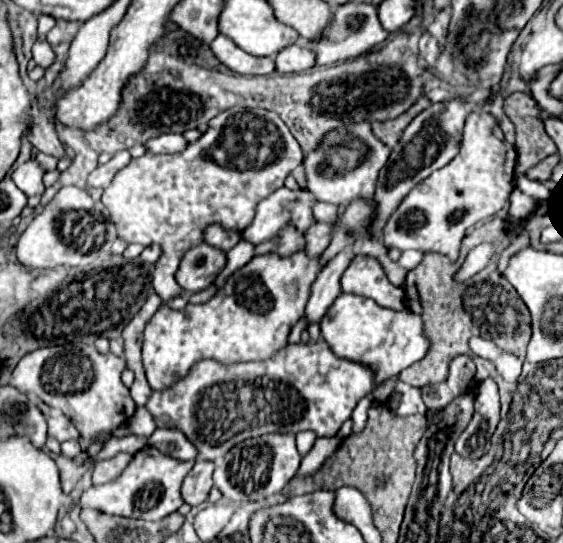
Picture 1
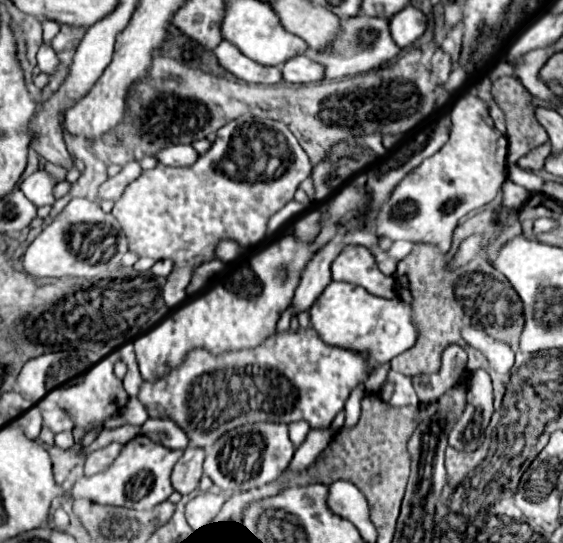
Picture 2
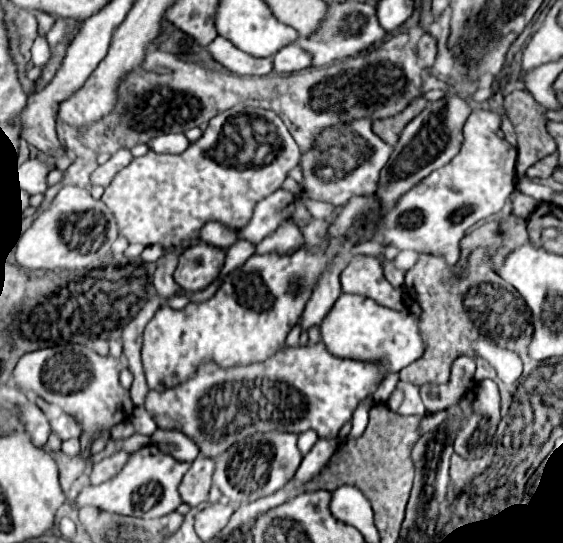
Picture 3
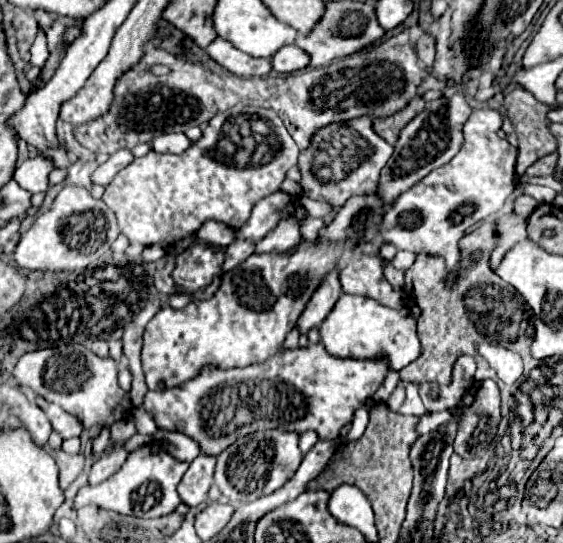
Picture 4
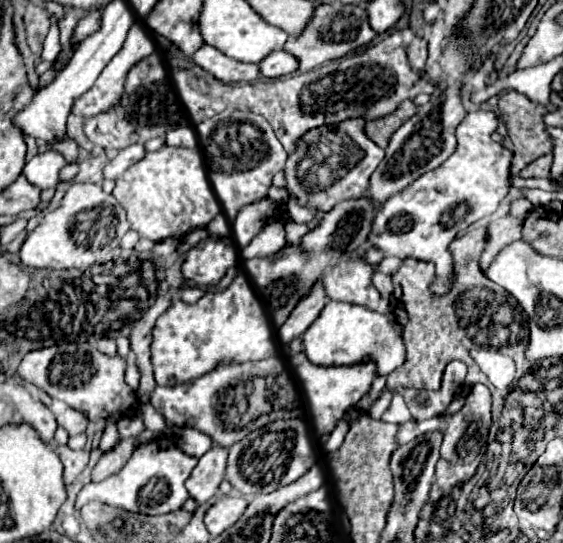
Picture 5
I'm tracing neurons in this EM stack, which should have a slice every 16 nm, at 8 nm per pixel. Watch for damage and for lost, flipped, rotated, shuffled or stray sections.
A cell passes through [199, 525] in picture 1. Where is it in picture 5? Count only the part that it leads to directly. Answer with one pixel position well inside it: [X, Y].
[224, 513]

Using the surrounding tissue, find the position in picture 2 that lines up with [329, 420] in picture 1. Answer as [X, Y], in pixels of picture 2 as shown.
[322, 411]

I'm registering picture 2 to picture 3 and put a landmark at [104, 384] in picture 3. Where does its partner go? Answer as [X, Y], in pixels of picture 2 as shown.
[98, 376]

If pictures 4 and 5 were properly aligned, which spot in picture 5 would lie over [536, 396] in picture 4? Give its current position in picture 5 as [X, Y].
[528, 400]

